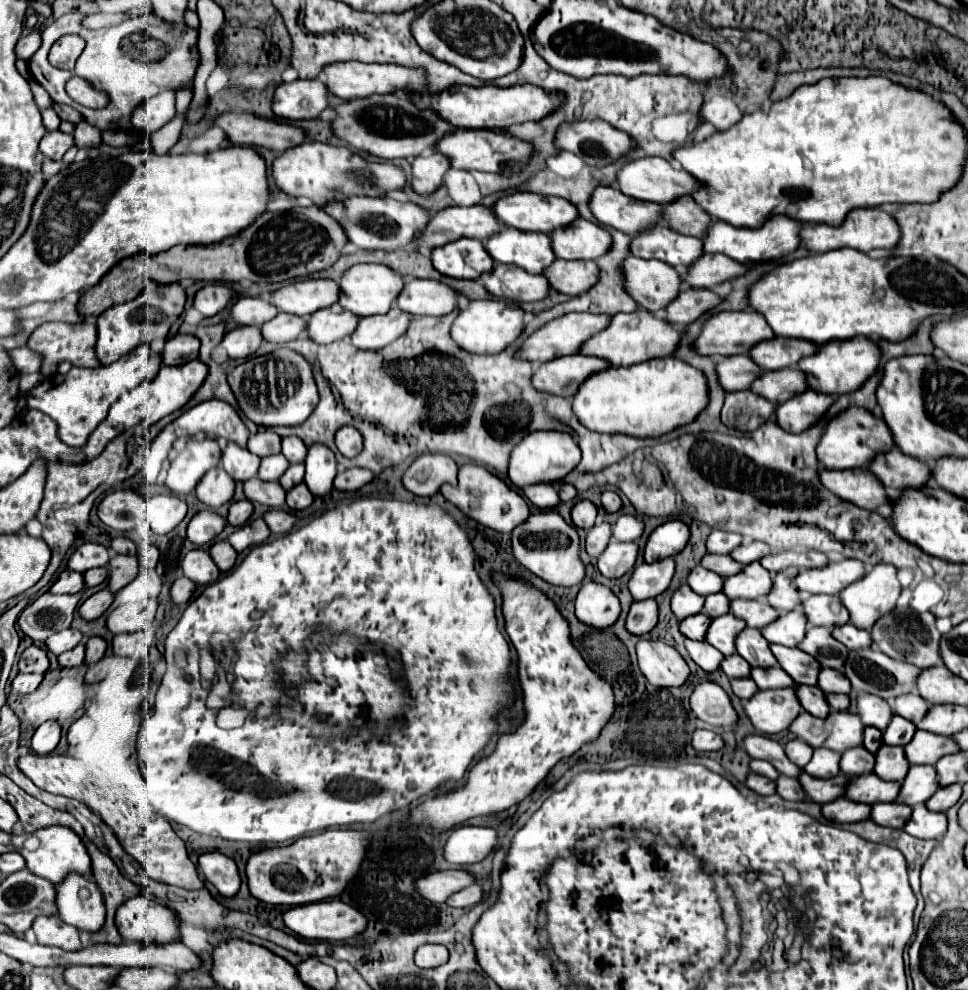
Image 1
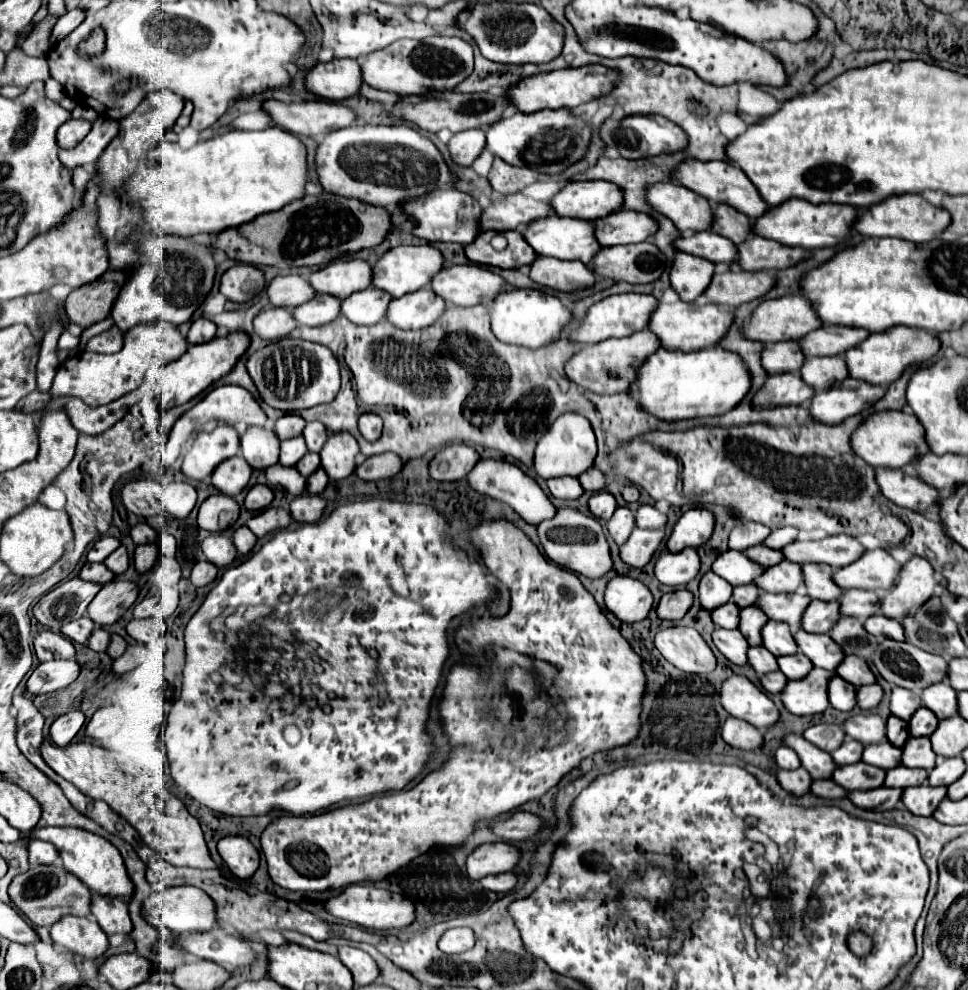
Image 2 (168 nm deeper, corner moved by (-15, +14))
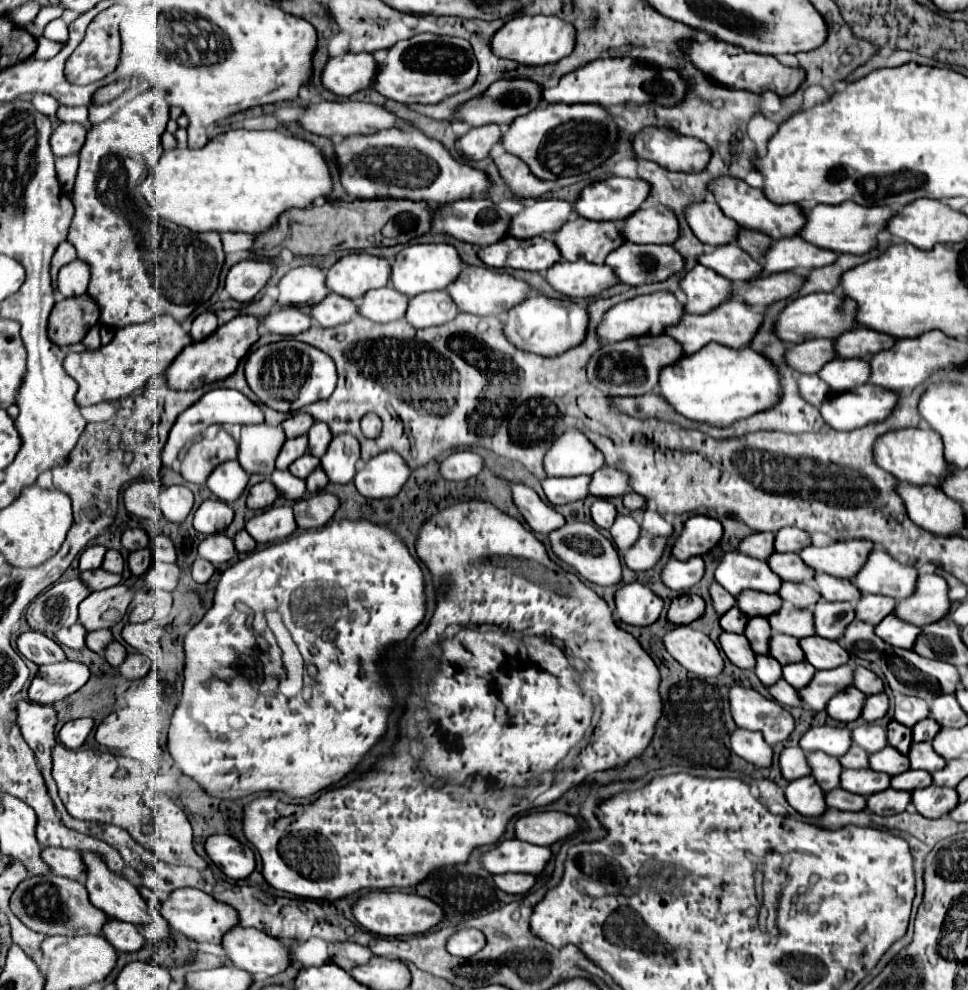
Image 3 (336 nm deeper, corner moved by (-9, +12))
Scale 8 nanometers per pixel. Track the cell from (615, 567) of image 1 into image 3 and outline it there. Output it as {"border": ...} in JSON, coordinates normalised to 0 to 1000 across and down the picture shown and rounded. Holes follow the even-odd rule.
{"border":[[[662,538],[658,548],[654,548],[654,553],[650,553],[650,557],[644,559],[646,571],[654,577],[673,575],[683,565],[687,548],[689,548],[687,542],[675,542],[675,540]]]}

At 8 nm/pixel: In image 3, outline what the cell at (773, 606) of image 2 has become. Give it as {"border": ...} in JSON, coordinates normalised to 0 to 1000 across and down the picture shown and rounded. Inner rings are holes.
{"border":[[[809,609],[807,617],[801,617],[792,625],[801,639],[811,639],[811,641],[817,641],[823,645],[842,641],[840,617],[836,613],[825,615],[825,613],[815,613],[815,609]]]}

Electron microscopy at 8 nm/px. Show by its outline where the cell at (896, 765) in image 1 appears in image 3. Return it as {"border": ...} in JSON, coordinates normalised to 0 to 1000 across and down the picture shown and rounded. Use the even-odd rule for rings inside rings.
{"border":[[[943,751],[937,765],[941,769],[941,777],[956,777],[956,779],[964,781],[964,779],[976,775],[976,767],[964,759],[962,751]]]}

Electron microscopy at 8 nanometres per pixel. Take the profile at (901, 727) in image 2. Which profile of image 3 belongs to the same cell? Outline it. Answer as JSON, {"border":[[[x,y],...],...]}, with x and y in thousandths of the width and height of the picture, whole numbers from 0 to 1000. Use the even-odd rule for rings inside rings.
{"border":[[[920,728],[916,732],[916,746],[918,746],[920,755],[925,755],[927,759],[931,759],[935,763],[941,753],[941,736],[927,730],[927,728]]]}

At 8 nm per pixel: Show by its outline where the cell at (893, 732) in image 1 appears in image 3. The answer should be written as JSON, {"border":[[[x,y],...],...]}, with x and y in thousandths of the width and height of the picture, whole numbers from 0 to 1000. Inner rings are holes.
{"border":[[[958,724],[943,734],[943,748],[947,748],[947,751],[949,748],[962,748],[968,742],[968,738],[970,738],[970,732],[964,730],[962,724]]]}

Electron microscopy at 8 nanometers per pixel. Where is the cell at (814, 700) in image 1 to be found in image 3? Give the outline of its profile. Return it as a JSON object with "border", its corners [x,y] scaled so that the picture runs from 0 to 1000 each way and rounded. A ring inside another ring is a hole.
{"border":[[[877,692],[873,694],[873,698],[861,702],[861,706],[854,710],[854,720],[865,728],[873,728],[873,730],[883,728],[889,722],[892,710],[894,710],[894,702],[881,692]]]}

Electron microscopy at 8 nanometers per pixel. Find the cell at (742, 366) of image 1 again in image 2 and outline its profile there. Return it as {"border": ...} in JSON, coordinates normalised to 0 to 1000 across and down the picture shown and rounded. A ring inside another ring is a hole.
{"border":[[[807,344],[790,348],[786,365],[794,377],[813,377],[825,375],[832,365],[832,359],[823,344]]]}

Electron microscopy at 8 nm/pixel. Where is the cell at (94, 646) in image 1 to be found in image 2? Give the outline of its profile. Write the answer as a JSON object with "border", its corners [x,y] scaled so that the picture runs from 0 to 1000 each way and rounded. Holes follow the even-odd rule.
{"border":[[[117,641],[115,649],[113,649],[113,656],[111,656],[113,664],[121,666],[121,664],[125,664],[129,660],[129,656],[131,656],[131,647],[127,643],[123,643],[123,641]]]}

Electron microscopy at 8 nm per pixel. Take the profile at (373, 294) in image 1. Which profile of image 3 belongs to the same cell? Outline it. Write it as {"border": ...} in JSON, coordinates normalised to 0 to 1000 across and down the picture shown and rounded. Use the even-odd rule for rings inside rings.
{"border":[[[454,245],[454,247],[423,247],[416,254],[412,254],[404,266],[404,288],[408,294],[429,300],[433,296],[460,292],[476,274],[476,264],[472,254],[466,247]]]}

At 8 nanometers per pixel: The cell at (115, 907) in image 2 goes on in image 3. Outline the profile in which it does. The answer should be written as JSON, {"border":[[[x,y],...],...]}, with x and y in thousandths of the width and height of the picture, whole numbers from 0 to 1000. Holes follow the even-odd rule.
{"border":[[[113,926],[113,932],[108,932],[106,936],[106,946],[123,961],[133,963],[133,961],[142,961],[148,957],[148,946],[144,944],[142,936],[137,932],[129,932],[123,928]]]}

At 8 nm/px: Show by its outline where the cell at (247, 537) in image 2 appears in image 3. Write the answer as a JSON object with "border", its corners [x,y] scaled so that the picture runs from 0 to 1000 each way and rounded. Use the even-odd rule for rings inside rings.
{"border":[[[247,536],[241,546],[243,546],[243,555],[245,555],[247,559],[257,559],[257,557],[261,557],[263,551],[265,551],[265,548],[255,540],[255,536]]]}

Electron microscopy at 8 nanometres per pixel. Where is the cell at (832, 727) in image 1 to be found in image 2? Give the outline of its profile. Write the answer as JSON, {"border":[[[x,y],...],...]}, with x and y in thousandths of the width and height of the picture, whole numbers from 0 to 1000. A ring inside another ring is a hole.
{"border":[[[883,722],[873,728],[871,736],[879,746],[889,748],[894,755],[916,746],[914,744],[914,740],[916,740],[914,728],[908,722]]]}

